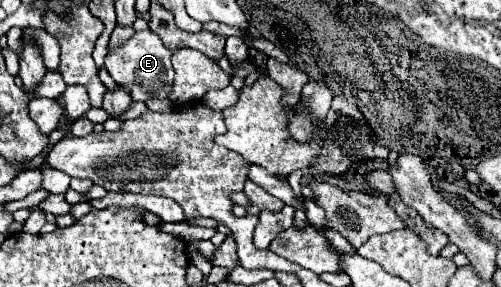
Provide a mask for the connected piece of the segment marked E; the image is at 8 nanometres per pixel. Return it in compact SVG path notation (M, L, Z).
M141 30L131 40L127 40L119 50L109 52L105 58L105 68L111 78L121 84L135 102L151 100L151 98L169 98L173 88L173 66L171 52L163 46L155 32Z

